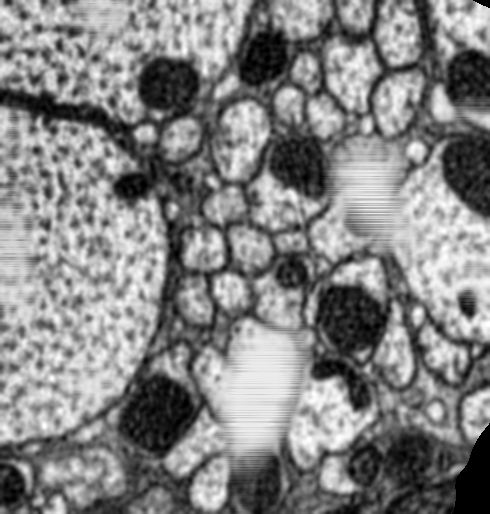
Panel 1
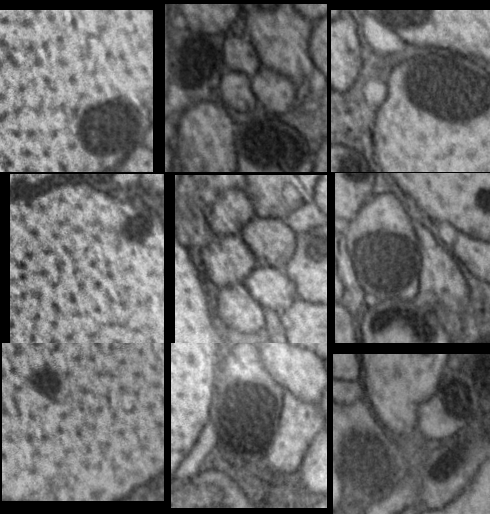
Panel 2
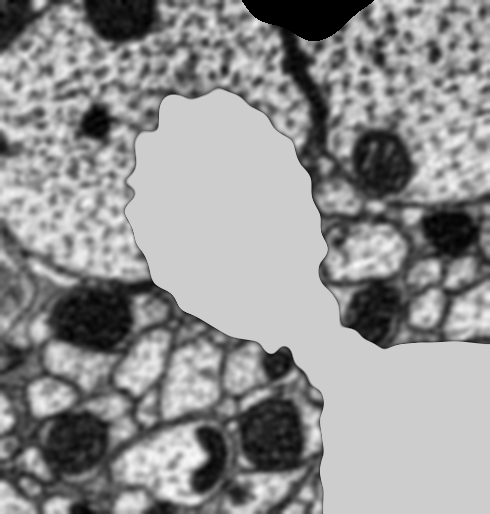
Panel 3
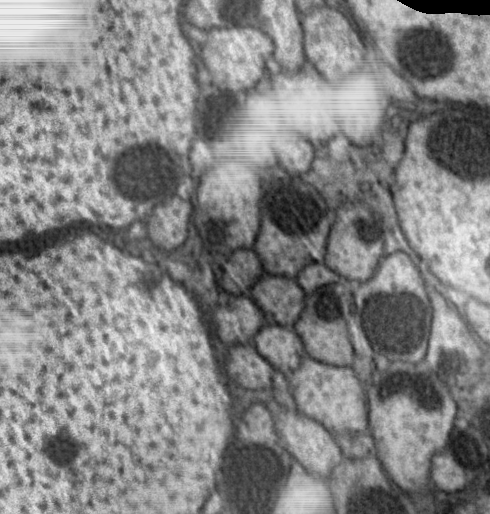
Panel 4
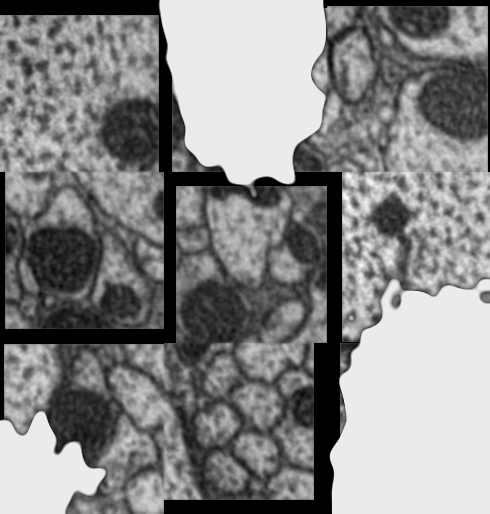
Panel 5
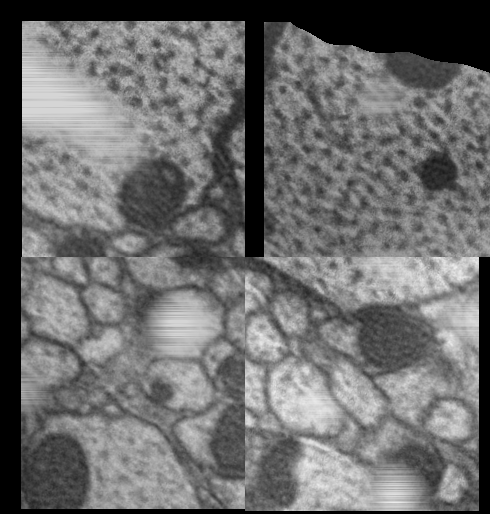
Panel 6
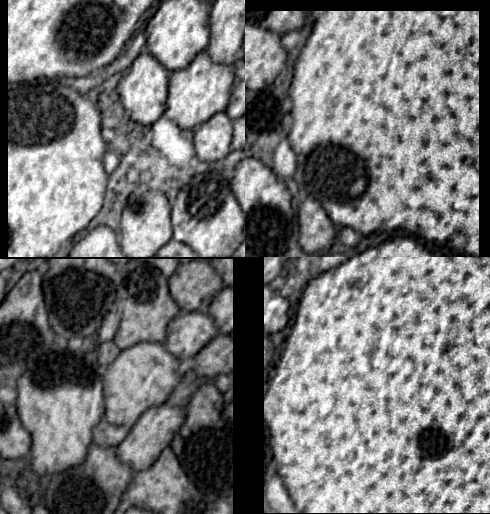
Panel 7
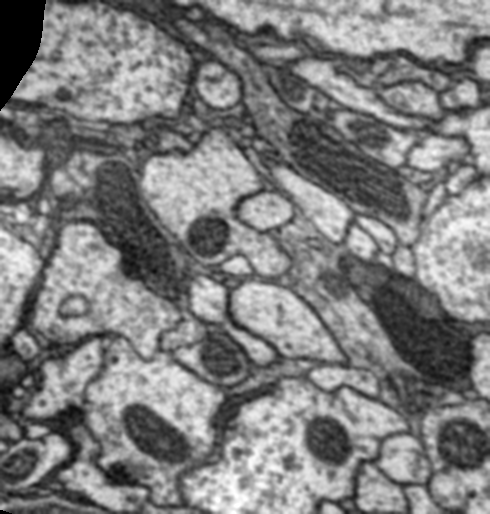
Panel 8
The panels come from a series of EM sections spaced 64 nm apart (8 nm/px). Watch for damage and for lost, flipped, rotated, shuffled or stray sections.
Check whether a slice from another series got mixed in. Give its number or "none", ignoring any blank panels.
8

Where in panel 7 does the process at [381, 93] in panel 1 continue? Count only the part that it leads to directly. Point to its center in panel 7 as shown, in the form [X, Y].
[143, 89]

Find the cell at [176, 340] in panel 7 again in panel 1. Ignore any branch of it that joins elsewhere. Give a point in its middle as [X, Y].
[232, 292]

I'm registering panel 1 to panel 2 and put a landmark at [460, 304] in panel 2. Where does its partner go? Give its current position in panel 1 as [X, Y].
[401, 389]

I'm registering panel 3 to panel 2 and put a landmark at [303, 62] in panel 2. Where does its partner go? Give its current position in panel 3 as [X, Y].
[462, 335]

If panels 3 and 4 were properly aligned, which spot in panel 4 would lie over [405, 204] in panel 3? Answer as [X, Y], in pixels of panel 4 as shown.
[187, 156]

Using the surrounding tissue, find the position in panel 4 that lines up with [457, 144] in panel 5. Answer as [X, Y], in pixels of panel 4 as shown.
[467, 188]

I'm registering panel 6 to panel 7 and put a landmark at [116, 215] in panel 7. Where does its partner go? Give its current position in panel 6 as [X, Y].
[166, 413]

